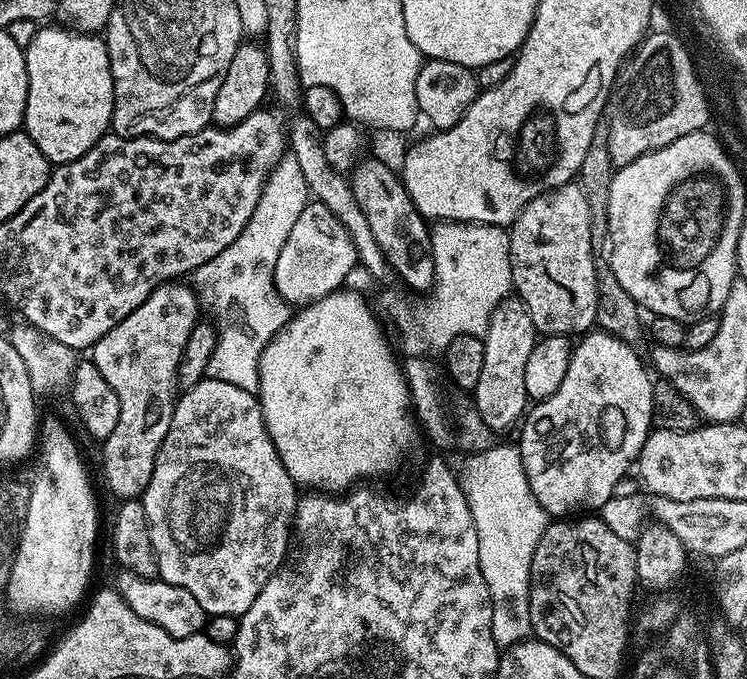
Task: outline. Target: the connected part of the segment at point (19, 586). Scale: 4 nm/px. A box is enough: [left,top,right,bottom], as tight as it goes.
[8,420,96,616]

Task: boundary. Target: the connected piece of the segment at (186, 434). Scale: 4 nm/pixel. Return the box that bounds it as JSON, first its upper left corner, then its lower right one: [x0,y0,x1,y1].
[143,379,298,618]

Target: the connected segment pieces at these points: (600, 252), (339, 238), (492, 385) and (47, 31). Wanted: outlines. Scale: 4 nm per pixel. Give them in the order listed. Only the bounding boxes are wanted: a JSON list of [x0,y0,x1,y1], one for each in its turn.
[[578,138,642,345],[274,202,358,308],[474,298,538,433],[23,27,114,166]]

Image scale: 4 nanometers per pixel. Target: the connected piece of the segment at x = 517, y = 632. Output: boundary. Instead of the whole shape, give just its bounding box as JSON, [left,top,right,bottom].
[458,443,550,650]

